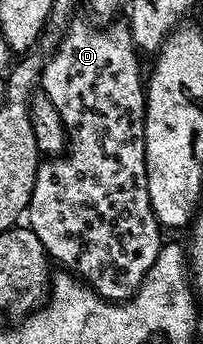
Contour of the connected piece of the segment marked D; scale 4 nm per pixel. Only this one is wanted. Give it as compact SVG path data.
M81 16L74 17L41 72L40 89L51 96L51 104L63 116L67 153L38 165L27 225L39 236L46 254L56 265L57 262L61 265L58 267L62 271L80 278L100 298L125 302L137 293L163 245L163 227L157 223L147 196L143 70L141 74L137 63L139 51L133 44L128 21L114 20L104 28L89 22L84 22Z

